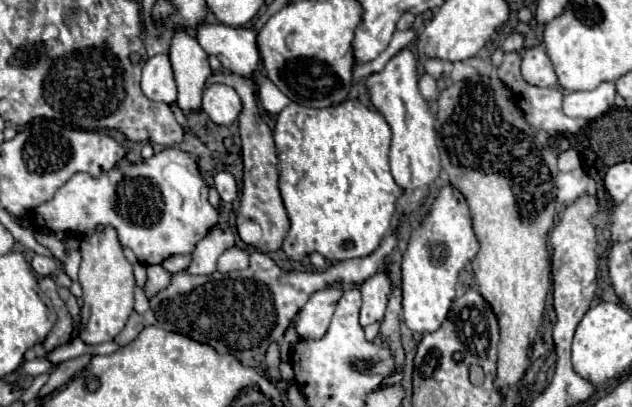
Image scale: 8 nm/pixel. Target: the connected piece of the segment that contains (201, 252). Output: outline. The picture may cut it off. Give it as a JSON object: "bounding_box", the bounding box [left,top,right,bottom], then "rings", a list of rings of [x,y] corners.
{"bounding_box":[188,226,236,274],"rings":[[[214,226],[198,244],[196,250],[192,252],[192,264],[188,266],[188,272],[192,274],[208,274],[216,270],[216,260],[220,254],[228,248],[236,246],[234,232],[228,228]]]}

